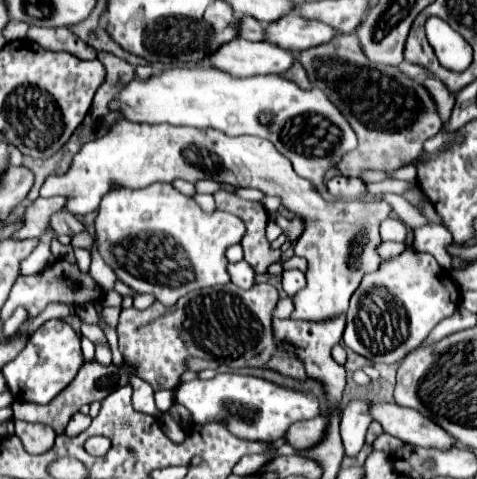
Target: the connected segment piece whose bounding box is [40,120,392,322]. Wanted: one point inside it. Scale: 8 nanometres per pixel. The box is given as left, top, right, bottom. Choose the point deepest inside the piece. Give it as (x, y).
(340, 237)

